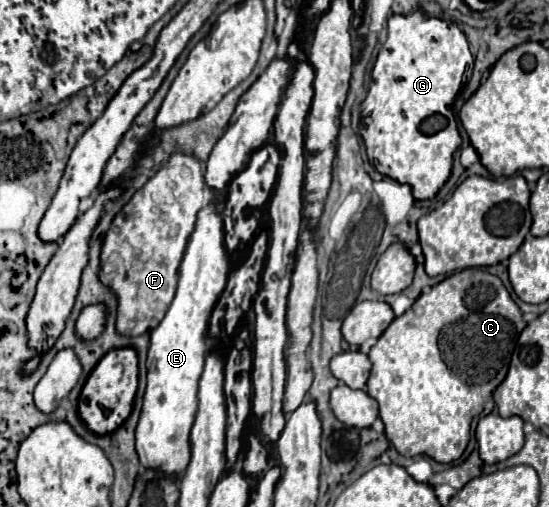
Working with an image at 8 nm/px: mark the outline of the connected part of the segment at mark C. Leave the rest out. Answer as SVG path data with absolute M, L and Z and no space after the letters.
M481 268L447 276L387 326L369 350L373 370L367 394L379 402L385 434L401 456L427 454L435 462L461 458L471 438L471 420L505 380L515 342L525 326L503 282Z

